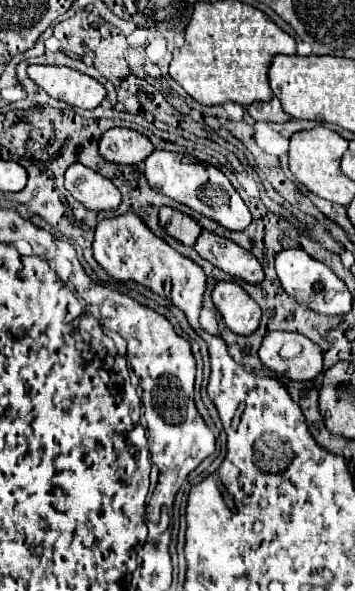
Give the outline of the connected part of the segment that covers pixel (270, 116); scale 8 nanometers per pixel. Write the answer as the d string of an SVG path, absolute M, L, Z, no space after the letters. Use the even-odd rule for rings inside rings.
M273 96L269 102L253 102L249 108L251 118L255 120L269 120L269 122L287 122L289 116L283 112L279 100Z

